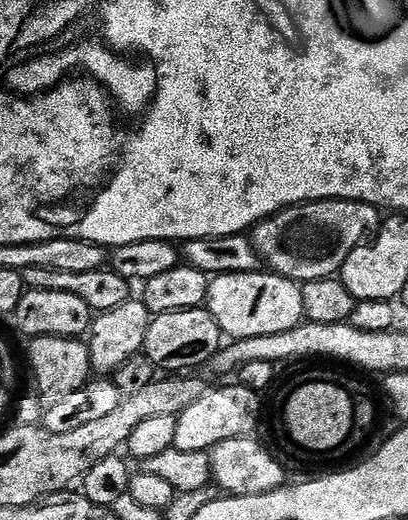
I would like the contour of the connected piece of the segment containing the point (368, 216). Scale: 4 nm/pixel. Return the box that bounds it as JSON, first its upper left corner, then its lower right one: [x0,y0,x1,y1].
[249,200,381,282]

